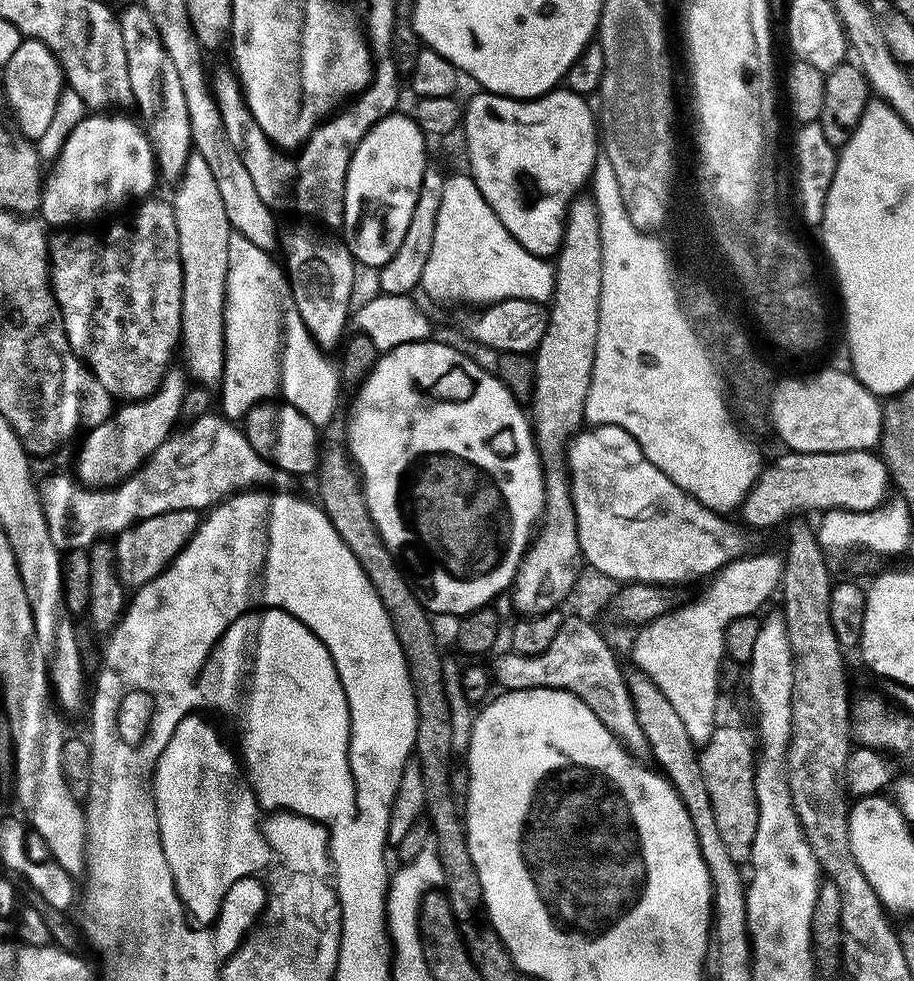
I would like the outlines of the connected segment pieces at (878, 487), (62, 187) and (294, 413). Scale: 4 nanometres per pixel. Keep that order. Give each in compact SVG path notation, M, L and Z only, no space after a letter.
M875 451L834 454L788 452L783 455L761 471L760 479L744 499L743 523L749 529L783 525L795 514L808 512L872 512L889 499L890 473Z
M88 114L70 134L62 154L51 165L44 182L44 198L42 201L42 220L45 225L53 229L64 230L69 226L84 226L87 220L96 220L107 212L123 206L127 200L148 198L153 195L158 181L156 166L156 152L152 149L152 142L148 133L135 119L120 114Z
M265 402L256 405L246 418L246 431L250 446L254 446L254 450L258 450L258 454L262 454L262 458L279 471L288 473L292 478L317 475L322 451L321 429L293 404Z

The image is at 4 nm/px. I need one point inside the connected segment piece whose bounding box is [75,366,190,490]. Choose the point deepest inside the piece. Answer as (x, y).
(116, 450)

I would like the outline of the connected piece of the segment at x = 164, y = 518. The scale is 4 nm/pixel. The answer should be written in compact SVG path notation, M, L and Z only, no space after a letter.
M178 510L170 514L158 514L120 533L114 545L117 570L125 589L139 590L154 582L154 578L162 575L180 557L184 547L192 541L194 534L200 529L201 523L201 513Z

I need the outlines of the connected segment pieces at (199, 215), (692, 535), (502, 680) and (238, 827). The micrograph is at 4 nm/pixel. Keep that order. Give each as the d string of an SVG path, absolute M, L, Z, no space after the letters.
M194 154L186 162L186 170L184 177L181 178L179 184L175 185L176 200L171 201L173 210L176 212L176 221L178 222L178 246L182 254L182 274L184 275L184 289L182 290L182 361L183 367L186 369L187 375L193 381L196 380L204 388L223 389L224 371L226 370L226 302L228 301L228 279L230 278L230 238L233 236L232 223L230 218L226 218L226 206L222 203L222 193L218 191L218 181L214 179L214 173L210 171L210 165L207 164L206 158Z
M597 425L578 432L568 446L566 463L578 518L579 544L585 563L595 573L606 575L619 584L677 586L697 577L713 577L730 563L746 557L751 549L752 542L741 525L726 521L729 519L721 513L682 491L668 475L649 462L638 441L625 428Z
M575 614L565 619L558 638L554 638L550 650L546 654L537 656L519 656L516 652L509 651L508 656L500 656L494 667L494 680L501 689L510 692L522 690L558 690L574 694L606 726L606 730L613 732L633 754L647 753L649 751L648 739L638 722L638 714L634 710L632 695L628 689L628 678L625 669L620 669L621 659L612 648L611 643L596 629L597 625L590 620L584 620Z
M200 714L183 720L159 759L153 780L160 841L166 853L167 866L184 908L200 926L215 924L227 894L238 882L261 875L260 872L274 862L272 846L264 833L262 809L241 759L233 747L231 750L226 744L219 730L206 720L209 719Z

